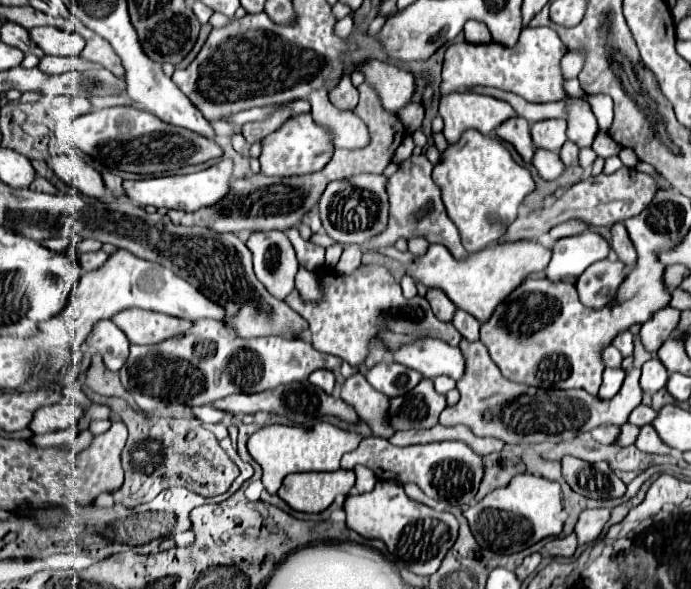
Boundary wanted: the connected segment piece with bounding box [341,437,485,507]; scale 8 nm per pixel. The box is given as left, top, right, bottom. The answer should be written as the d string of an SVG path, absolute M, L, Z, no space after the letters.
M367 437L359 443L359 447L341 459L341 469L353 469L355 465L369 467L377 479L399 481L399 483L415 483L423 489L425 495L437 501L449 501L451 505L467 507L475 503L477 489L481 485L485 467L481 455L477 455L469 445L457 441L445 443L427 443L413 447L395 447L387 439Z

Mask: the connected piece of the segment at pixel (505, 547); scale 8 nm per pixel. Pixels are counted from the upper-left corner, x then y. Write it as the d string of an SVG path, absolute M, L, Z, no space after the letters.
M523 473L513 477L513 481L507 487L491 491L485 499L469 507L463 515L467 517L471 531L483 549L495 553L517 553L545 537L559 535L563 529L563 521L559 517L561 511L561 485L531 473Z

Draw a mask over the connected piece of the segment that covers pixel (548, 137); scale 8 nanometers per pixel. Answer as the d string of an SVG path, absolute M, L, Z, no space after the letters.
M545 119L537 121L531 127L531 137L537 149L559 151L567 141L567 121L563 119Z

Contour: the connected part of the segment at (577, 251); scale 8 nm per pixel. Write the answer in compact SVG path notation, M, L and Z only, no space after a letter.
M593 231L555 241L553 257L545 269L547 279L563 281L565 277L579 277L591 263L607 259L611 245Z

